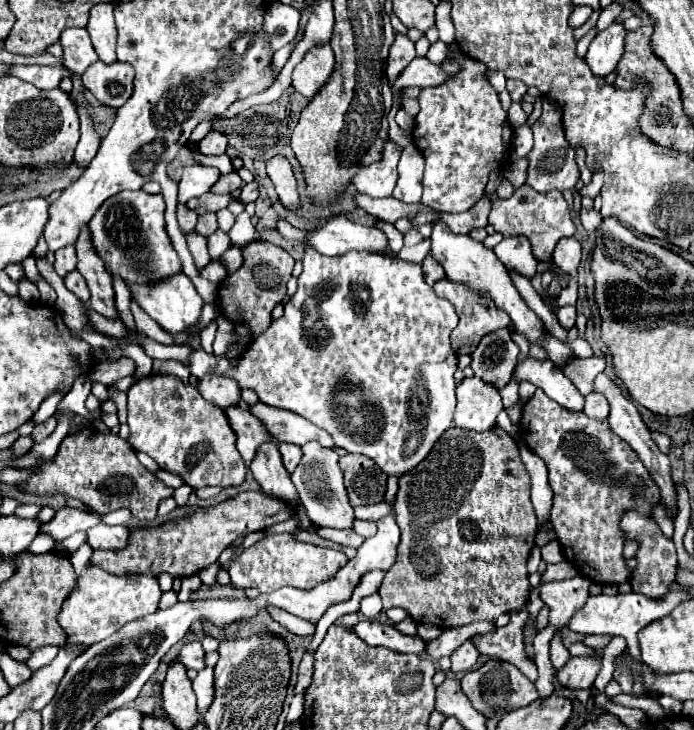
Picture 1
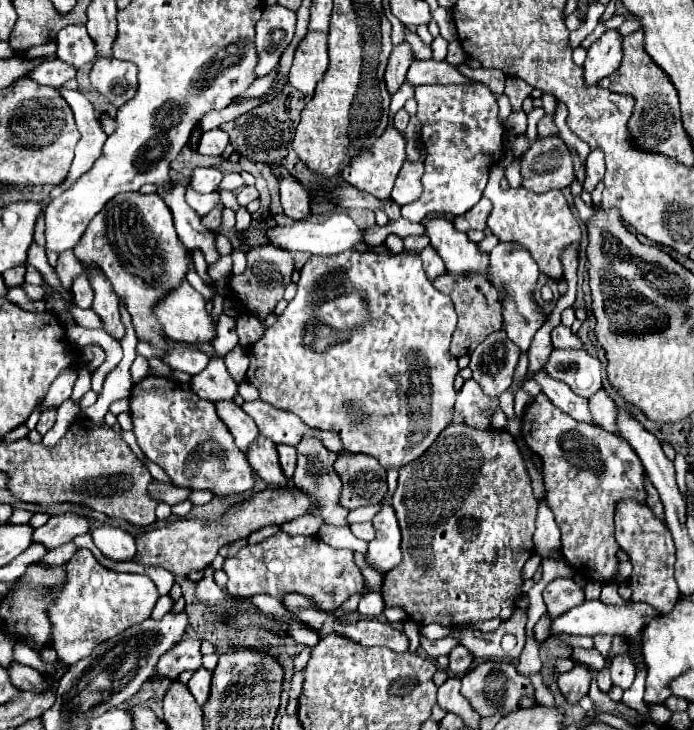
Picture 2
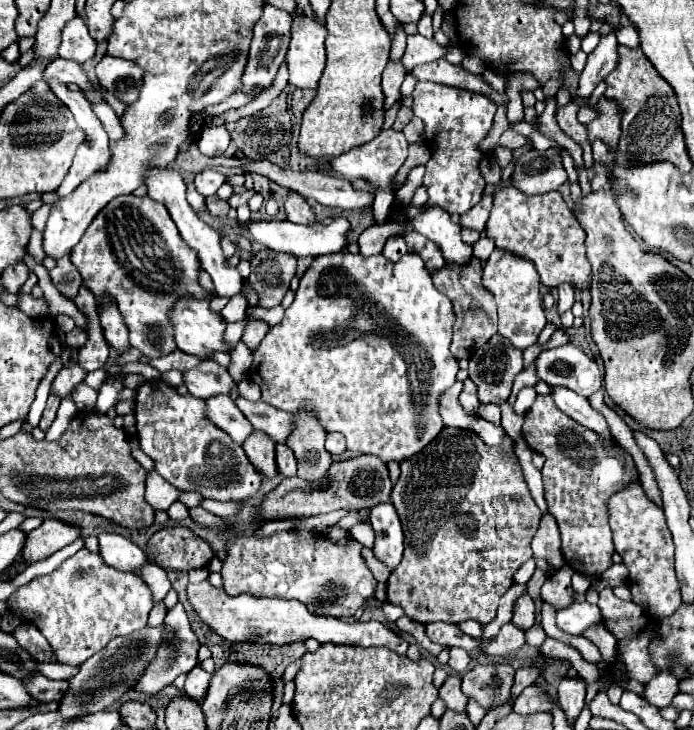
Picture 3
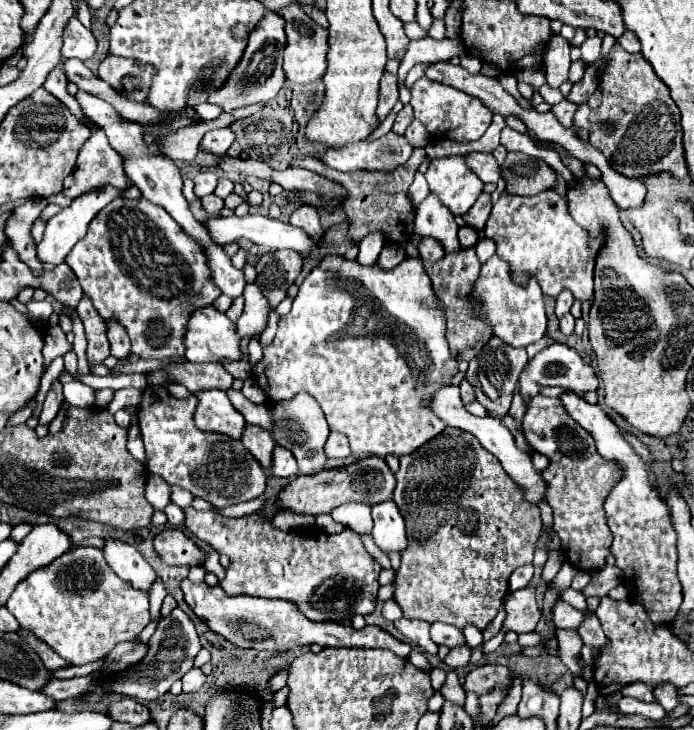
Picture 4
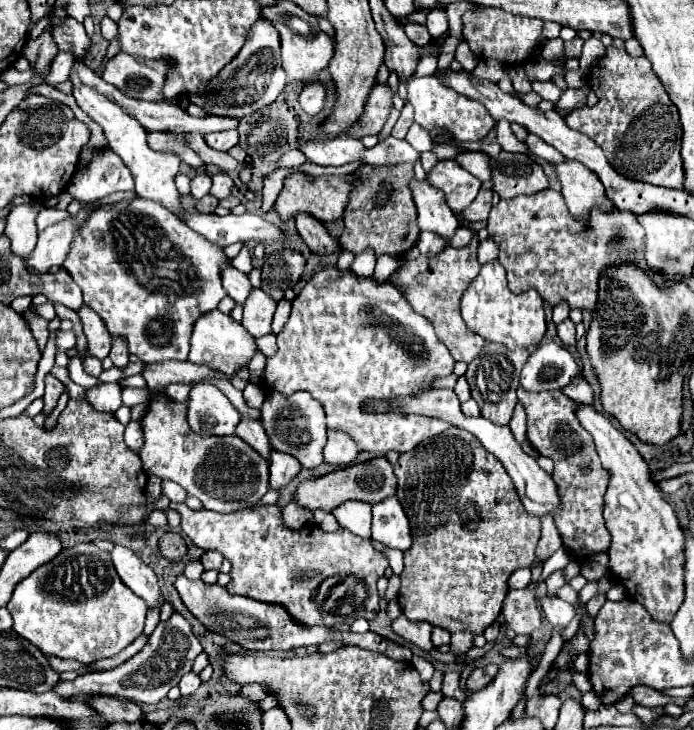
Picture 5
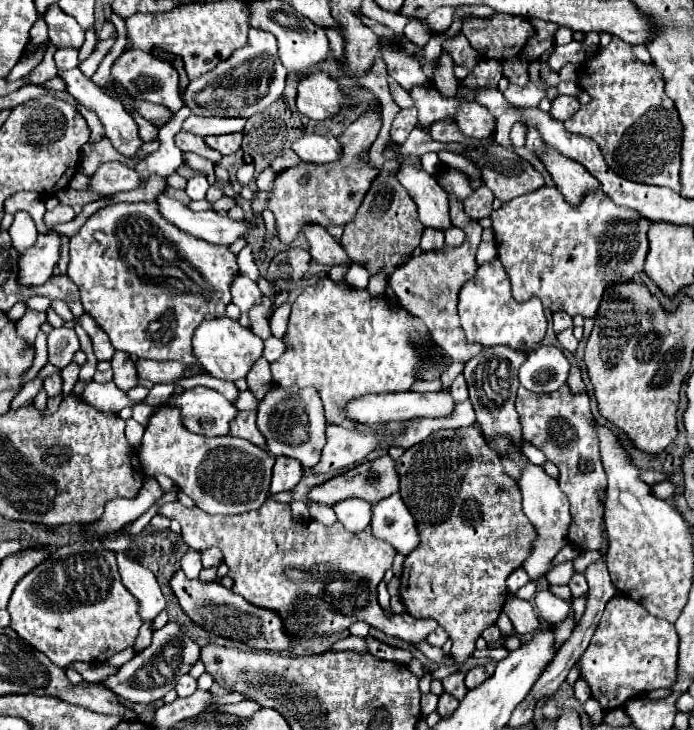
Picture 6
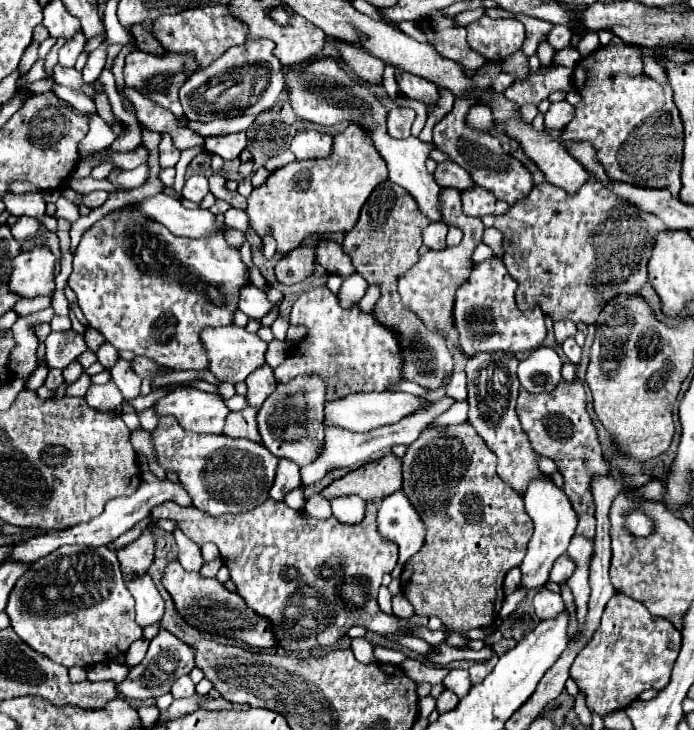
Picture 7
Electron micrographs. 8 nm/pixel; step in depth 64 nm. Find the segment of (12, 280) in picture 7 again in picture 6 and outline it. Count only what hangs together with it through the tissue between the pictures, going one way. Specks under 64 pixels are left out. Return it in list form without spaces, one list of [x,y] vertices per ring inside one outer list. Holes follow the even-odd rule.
[[[50,230],[50,234],[38,236],[36,244],[20,254],[18,258],[18,282],[20,286],[42,286],[42,282],[48,282],[48,278],[54,274],[54,266],[60,258],[60,234]]]

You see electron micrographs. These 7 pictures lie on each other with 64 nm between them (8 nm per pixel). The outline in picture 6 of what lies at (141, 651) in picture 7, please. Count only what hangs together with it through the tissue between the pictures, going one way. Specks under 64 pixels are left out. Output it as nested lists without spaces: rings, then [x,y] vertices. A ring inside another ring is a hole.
[[[146,622],[142,628],[140,628],[140,634],[136,638],[136,644],[132,646],[134,648],[134,654],[140,654],[140,650],[148,648],[148,642],[152,638],[152,632],[150,632],[150,622]]]

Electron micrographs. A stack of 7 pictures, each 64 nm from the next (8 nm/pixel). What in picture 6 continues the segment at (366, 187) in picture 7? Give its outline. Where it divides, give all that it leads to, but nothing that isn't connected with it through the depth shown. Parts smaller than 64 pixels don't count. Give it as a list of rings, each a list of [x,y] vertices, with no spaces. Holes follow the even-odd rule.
[[[368,106],[366,112],[358,116],[338,138],[340,146],[344,146],[344,158],[340,162],[330,162],[328,166],[314,166],[308,162],[300,162],[292,168],[282,170],[274,178],[272,192],[256,192],[252,200],[252,212],[256,216],[262,216],[264,210],[270,210],[276,218],[276,232],[282,244],[292,244],[296,236],[302,232],[306,224],[318,224],[318,226],[346,226],[352,216],[356,216],[356,210],[368,192],[368,186],[372,180],[376,180],[376,174],[380,174],[378,168],[370,164],[370,160],[362,160],[362,152],[368,152],[374,144],[378,132],[382,126],[380,118],[380,106]]]

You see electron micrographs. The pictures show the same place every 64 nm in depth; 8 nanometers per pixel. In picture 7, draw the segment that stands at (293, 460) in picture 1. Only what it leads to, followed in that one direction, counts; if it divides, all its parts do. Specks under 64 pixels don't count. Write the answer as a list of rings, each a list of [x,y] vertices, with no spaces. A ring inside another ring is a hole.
[[[284,458],[278,464],[276,480],[274,480],[274,486],[270,490],[270,498],[274,498],[276,502],[282,502],[284,496],[300,484],[302,484],[300,482],[300,466],[296,466],[296,462]]]

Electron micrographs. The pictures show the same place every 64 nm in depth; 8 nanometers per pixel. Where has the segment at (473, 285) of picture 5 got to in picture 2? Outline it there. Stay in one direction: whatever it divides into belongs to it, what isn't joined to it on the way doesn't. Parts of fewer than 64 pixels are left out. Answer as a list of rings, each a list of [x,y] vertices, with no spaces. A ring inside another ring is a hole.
[[[496,244],[496,248],[490,252],[492,266],[488,266],[488,282],[500,292],[500,302],[502,302],[502,330],[506,336],[522,350],[526,352],[532,344],[534,334],[538,328],[544,324],[544,316],[538,312],[538,304],[532,300],[536,282],[538,282],[538,266],[530,258],[528,250],[524,250],[518,244]],[[512,294],[512,298],[508,298]]]

